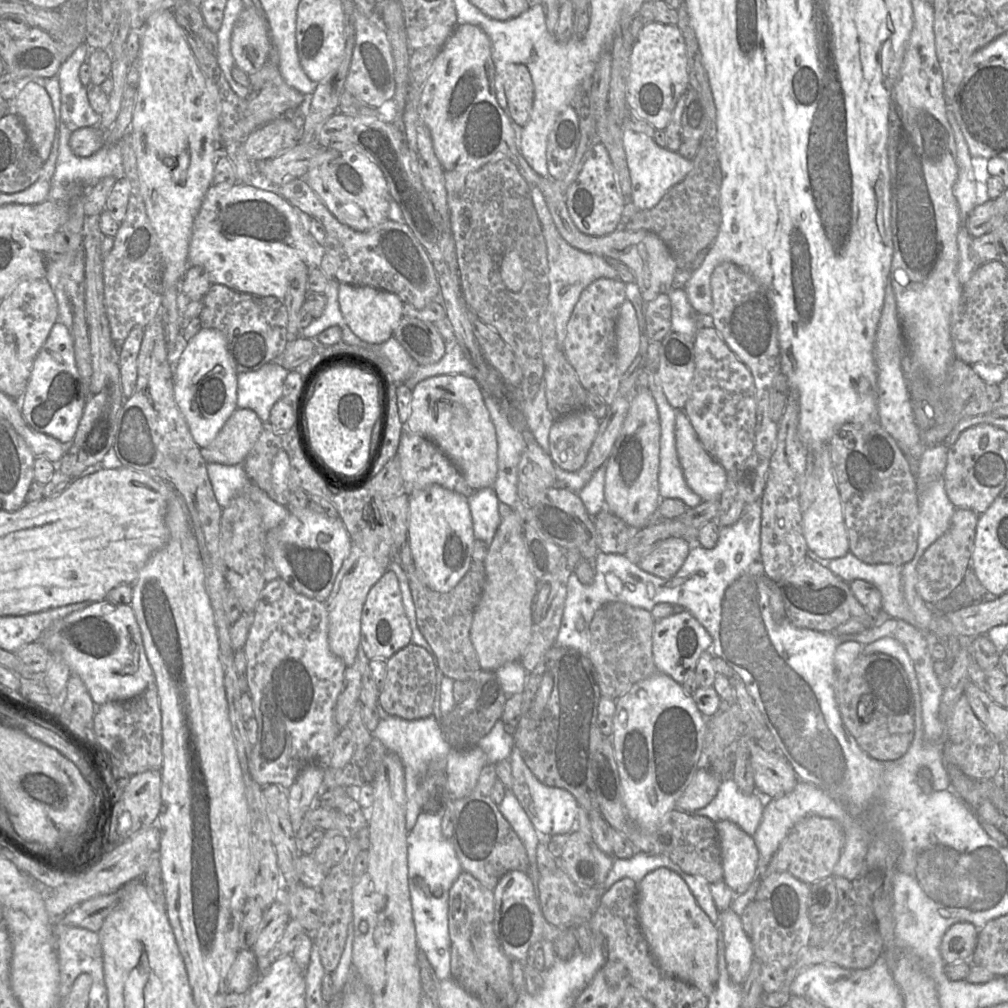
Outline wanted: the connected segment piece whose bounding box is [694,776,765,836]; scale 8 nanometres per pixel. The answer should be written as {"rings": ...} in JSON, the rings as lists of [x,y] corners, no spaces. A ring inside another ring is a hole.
{"rings":[[[732,776],[722,780],[714,799],[694,814],[708,817],[714,823],[729,820],[753,836],[760,825],[765,798],[758,793],[743,793]]]}

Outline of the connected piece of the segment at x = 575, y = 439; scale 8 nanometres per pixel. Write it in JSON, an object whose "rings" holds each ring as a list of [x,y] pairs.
{"rings":[[[583,409],[554,422],[549,434],[549,455],[554,464],[575,473],[585,464],[599,430],[600,420]]]}

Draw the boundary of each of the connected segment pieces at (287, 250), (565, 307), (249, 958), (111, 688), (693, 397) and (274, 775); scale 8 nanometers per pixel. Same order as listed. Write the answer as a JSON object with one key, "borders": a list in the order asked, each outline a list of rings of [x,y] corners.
{"borders":[[[[239,182],[233,186],[211,185],[207,190],[193,224],[187,261],[189,266],[202,266],[212,284],[280,300],[286,296],[297,271],[305,265],[309,270],[319,267],[320,262],[313,238],[308,232],[308,224],[294,206],[278,194]]],[[[531,187],[531,197],[545,238],[549,280],[548,303],[554,318],[557,344],[562,349],[567,323],[581,292],[596,279],[616,279],[617,273],[605,258],[579,251],[560,236],[539,188]]],[[[241,949],[226,978],[228,993],[248,993],[257,979],[257,958],[255,954],[251,949]]],[[[107,599],[93,602],[53,623],[37,641],[40,641],[49,653],[59,652],[62,655],[71,673],[83,681],[96,706],[109,701],[131,699],[155,682],[135,613],[129,604],[113,603]]],[[[715,328],[699,329],[694,336],[694,352],[695,352],[695,373],[691,384],[689,398],[686,402],[683,412],[688,417],[695,433],[700,440],[701,444],[708,452],[708,454],[718,462],[723,469],[727,472],[728,477],[732,476],[735,483],[735,474],[738,472],[738,467],[741,466],[748,458],[754,453],[755,446],[755,427],[757,421],[757,404],[756,404],[756,388],[753,376],[747,366],[742,363],[735,354],[729,349],[722,337]]],[[[280,577],[266,582],[253,612],[253,623],[243,650],[247,659],[247,690],[258,723],[258,740],[252,747],[252,776],[261,786],[276,784],[287,791],[306,767],[328,765],[340,732],[334,712],[346,665],[329,646],[326,602],[296,592]]]]}

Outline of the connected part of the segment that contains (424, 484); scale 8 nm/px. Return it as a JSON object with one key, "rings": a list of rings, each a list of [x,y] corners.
{"rings":[[[405,425],[404,433],[402,434],[400,439],[396,457],[400,464],[400,473],[404,482],[404,494],[408,496],[413,492],[420,491],[421,489],[426,489],[427,487],[435,484],[462,494],[467,498],[472,496],[475,492],[475,490],[473,490],[467,484],[458,468],[449,460],[449,458],[438,448],[438,446],[434,442],[420,435],[406,431]]]}

